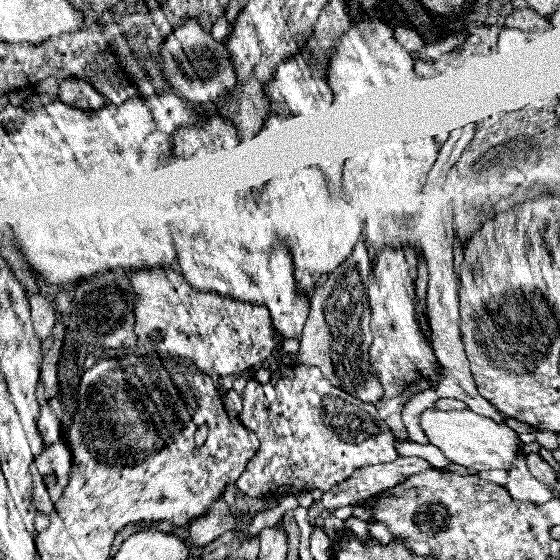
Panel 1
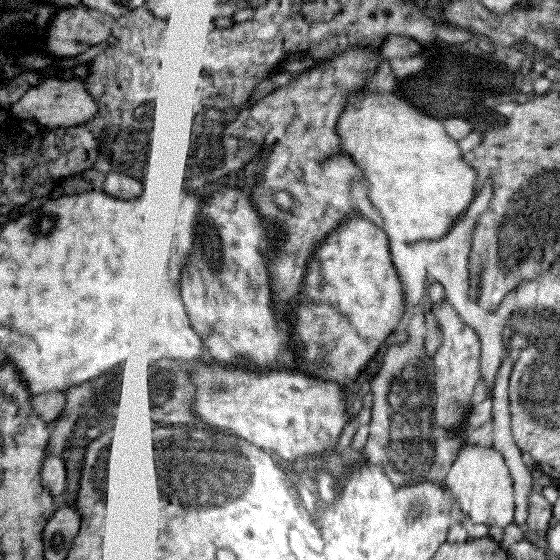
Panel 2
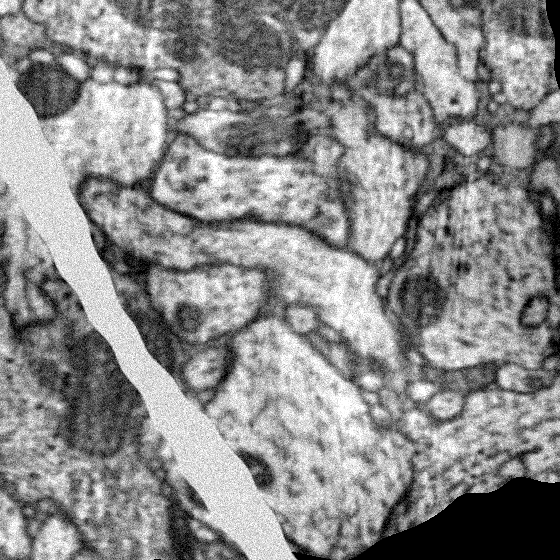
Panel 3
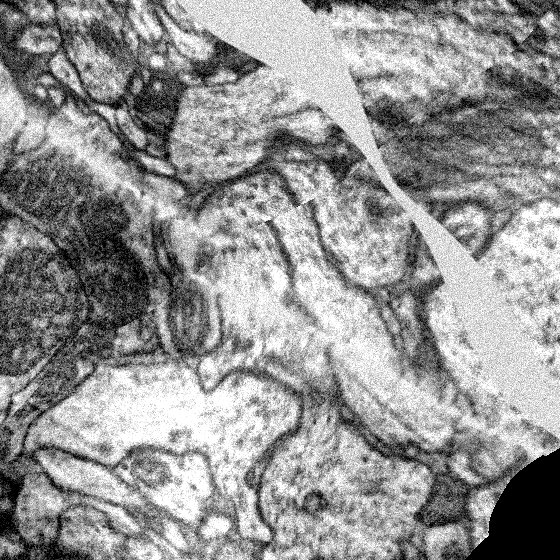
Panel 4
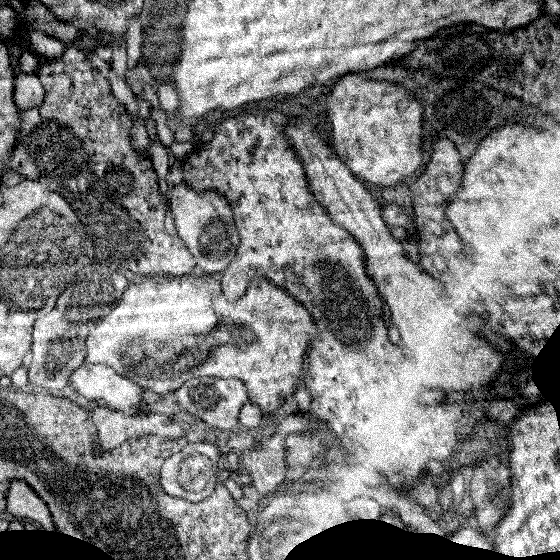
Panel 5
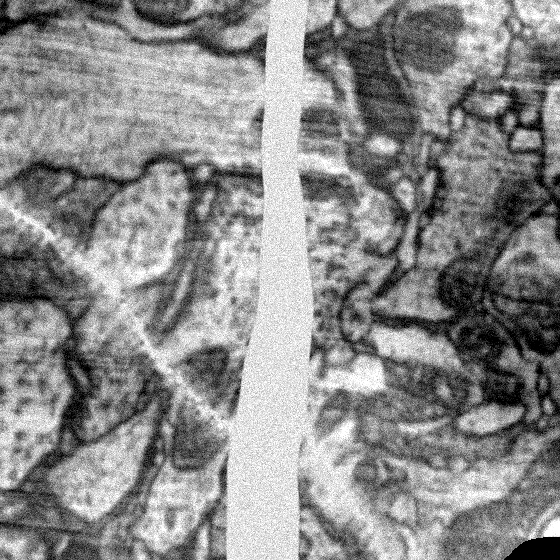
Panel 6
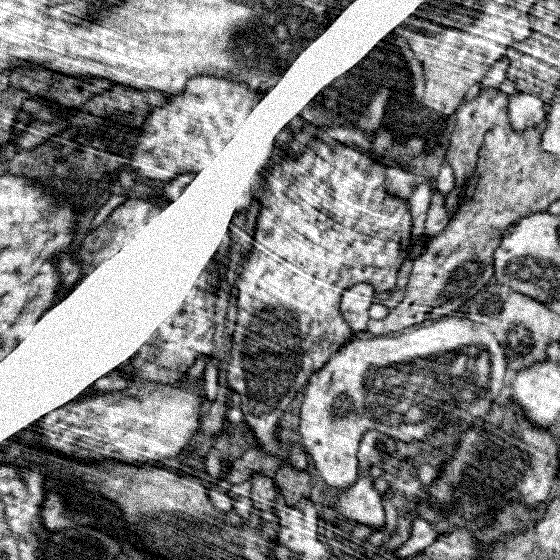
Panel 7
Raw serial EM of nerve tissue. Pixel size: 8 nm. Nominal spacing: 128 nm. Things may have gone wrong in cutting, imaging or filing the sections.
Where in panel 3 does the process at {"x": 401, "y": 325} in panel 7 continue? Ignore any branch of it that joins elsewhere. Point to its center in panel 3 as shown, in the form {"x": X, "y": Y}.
{"x": 149, "y": 8}

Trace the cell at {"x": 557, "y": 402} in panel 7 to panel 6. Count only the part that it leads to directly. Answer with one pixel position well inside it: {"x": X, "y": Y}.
{"x": 489, "y": 419}

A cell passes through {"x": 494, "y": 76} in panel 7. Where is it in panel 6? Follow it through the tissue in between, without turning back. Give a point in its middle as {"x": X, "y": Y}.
{"x": 483, "y": 106}

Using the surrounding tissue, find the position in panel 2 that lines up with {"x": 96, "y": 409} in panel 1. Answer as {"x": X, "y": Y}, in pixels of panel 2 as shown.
{"x": 101, "y": 471}

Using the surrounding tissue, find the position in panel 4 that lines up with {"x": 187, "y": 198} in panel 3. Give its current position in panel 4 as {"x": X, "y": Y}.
{"x": 272, "y": 205}

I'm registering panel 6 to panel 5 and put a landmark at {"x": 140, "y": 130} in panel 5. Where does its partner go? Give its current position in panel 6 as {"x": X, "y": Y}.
{"x": 439, "y": 174}

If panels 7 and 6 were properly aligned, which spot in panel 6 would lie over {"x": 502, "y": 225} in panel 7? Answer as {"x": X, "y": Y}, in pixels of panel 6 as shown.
{"x": 482, "y": 228}

